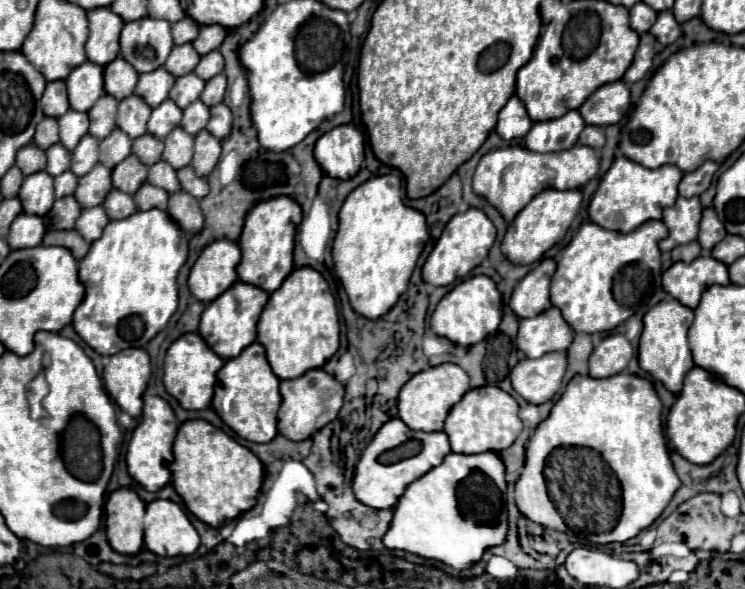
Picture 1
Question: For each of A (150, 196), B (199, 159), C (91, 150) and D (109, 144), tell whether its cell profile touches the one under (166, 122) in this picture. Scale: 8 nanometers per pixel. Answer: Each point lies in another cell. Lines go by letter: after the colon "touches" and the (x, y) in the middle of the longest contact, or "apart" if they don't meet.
A: apart
B: apart
C: apart
D: apart

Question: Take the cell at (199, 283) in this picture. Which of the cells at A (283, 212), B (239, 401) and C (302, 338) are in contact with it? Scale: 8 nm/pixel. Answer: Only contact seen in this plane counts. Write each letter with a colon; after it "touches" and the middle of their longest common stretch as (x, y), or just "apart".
A: touches (239, 261)
B: apart
C: apart

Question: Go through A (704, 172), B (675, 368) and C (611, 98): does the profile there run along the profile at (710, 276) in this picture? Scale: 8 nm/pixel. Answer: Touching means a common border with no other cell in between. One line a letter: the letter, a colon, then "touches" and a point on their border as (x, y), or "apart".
A: apart
B: touches (680, 302)
C: apart

